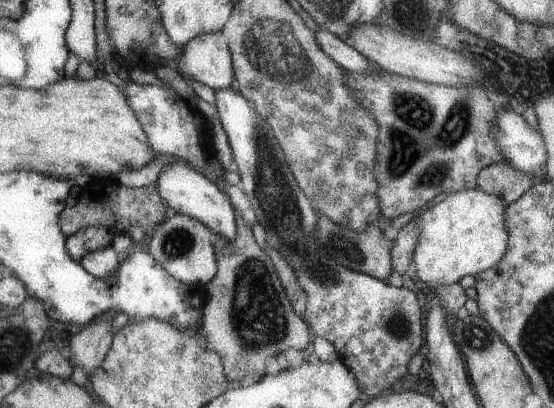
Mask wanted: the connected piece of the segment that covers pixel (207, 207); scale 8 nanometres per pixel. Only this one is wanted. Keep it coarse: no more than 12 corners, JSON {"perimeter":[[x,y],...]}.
{"perimeter":[[179,160],[157,179],[172,212],[237,239],[229,198],[211,178]]}

